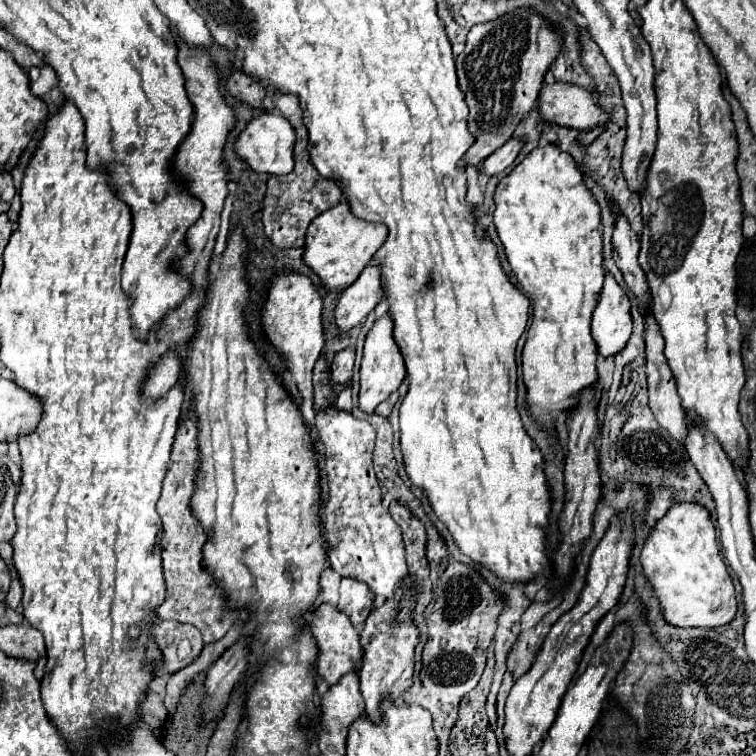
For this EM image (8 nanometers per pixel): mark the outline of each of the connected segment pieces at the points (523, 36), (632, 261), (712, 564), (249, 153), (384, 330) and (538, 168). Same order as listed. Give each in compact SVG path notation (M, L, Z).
M534 9L510 11L494 23L478 23L466 37L464 51L456 57L458 85L466 95L470 109L468 127L474 145L466 153L466 167L480 165L488 155L502 147L516 125L532 111L542 81L562 47L562 33Z
M614 219L614 231L612 231L612 255L622 271L628 287L636 293L640 301L640 309L648 307L648 283L644 277L642 267L638 265L638 251L640 251L640 239L630 229L628 219Z
M674 505L652 529L642 549L644 575L654 587L664 617L674 627L722 627L734 621L738 603L726 561L718 551L716 529L706 507Z
M260 113L240 133L240 137L236 141L236 153L250 165L250 169L254 169L258 173L286 175L294 169L294 157L292 157L294 139L296 139L296 135L292 131L292 125L286 123L286 119L282 115Z
M384 313L380 319L376 319L376 323L372 325L372 329L366 335L366 343L364 343L364 359L362 359L362 367L360 367L360 409L364 413L374 413L374 409L390 397L390 393L394 393L398 389L398 385L404 381L406 377L406 365L404 365L404 357L394 341L394 323L390 313Z
M556 145L536 147L510 175L506 175L498 183L494 193L494 205L494 225L504 245L506 257L512 265L514 277L522 285L522 291L532 299L532 325L522 351L526 409L548 435L554 435L556 419L560 417L560 413L568 413L570 409L574 409L578 405L580 393L598 383L598 353L602 357L614 357L618 351L622 351L622 347L626 347L632 335L630 299L626 291L614 281L614 277L606 273L602 267L600 205L594 199L594 195L582 185L582 173L570 153L560 151Z

